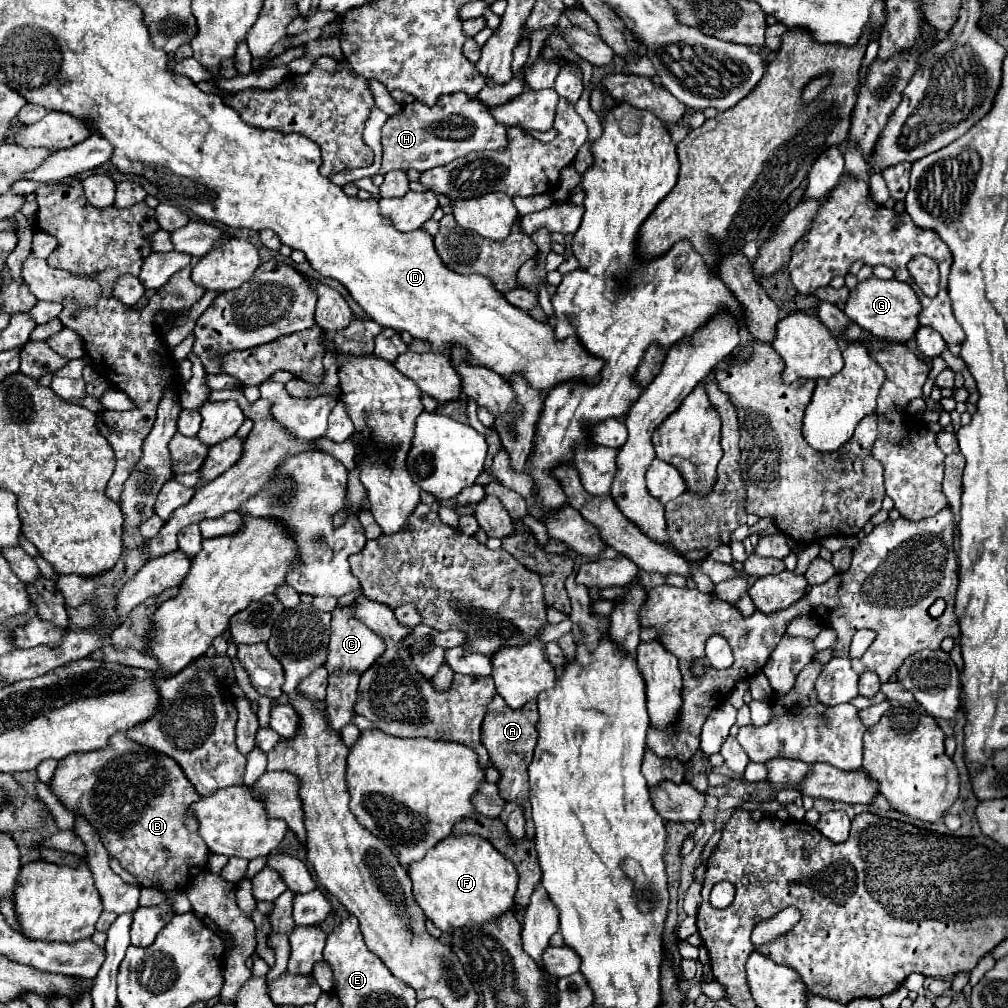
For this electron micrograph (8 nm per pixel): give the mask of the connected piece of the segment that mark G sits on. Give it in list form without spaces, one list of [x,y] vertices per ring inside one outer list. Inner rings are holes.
[[[876,276],[868,278],[864,282],[858,282],[858,286],[854,290],[850,290],[848,302],[844,306],[844,314],[852,322],[862,326],[876,338],[894,340],[894,342],[906,342],[916,334],[916,330],[920,326],[918,312],[920,312],[920,302],[908,282],[900,282],[896,278],[880,280]]]

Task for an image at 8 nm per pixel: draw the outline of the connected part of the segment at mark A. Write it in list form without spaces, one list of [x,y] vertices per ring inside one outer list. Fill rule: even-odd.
[[[494,696],[494,700],[488,706],[488,712],[484,716],[482,722],[482,744],[486,746],[492,764],[496,766],[496,770],[500,772],[500,780],[498,780],[498,788],[500,788],[500,796],[506,802],[516,802],[526,810],[526,834],[534,836],[534,822],[530,818],[530,802],[528,802],[528,764],[532,762],[532,750],[536,746],[538,740],[538,710],[536,710],[536,702],[528,702],[526,706],[522,706],[520,710],[512,710],[510,706],[506,706],[506,702],[502,700],[502,696]]]

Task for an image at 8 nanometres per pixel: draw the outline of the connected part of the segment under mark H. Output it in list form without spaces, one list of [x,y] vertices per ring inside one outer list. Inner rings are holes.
[[[450,94],[438,98],[434,106],[426,106],[424,102],[410,102],[404,106],[402,112],[390,116],[382,128],[382,146],[384,146],[384,158],[382,158],[382,174],[390,170],[430,170],[436,166],[442,166],[446,162],[452,162],[454,158],[466,156],[468,152],[476,150],[502,150],[506,148],[506,126],[494,120],[494,116],[488,112],[488,106],[478,98],[466,98],[466,94]]]

